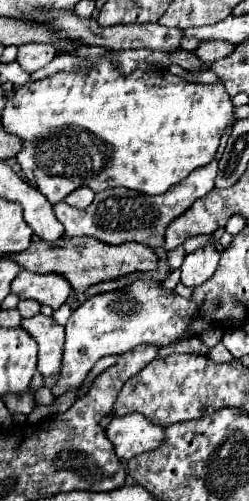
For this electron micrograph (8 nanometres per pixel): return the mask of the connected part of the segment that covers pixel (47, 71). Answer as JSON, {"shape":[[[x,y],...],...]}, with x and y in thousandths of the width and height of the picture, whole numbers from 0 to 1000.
{"shape":[[[285,108],[221,112],[181,136],[133,144],[124,156],[133,156],[133,160],[165,160],[165,156],[189,156],[189,152],[205,152],[205,148],[221,148],[221,144],[245,144],[245,140],[301,140],[301,136],[309,136],[309,124],[317,124],[317,116],[309,116],[309,112],[285,112]]]}

